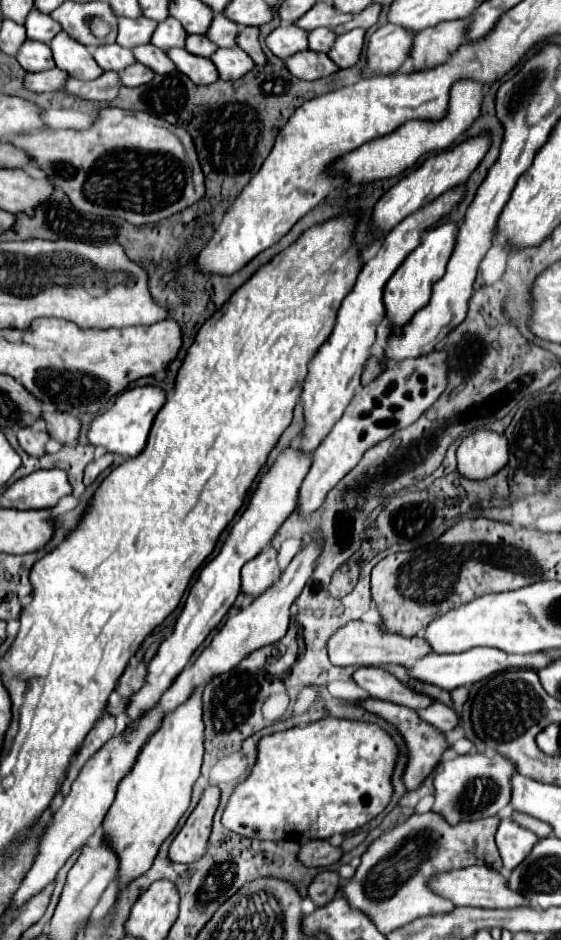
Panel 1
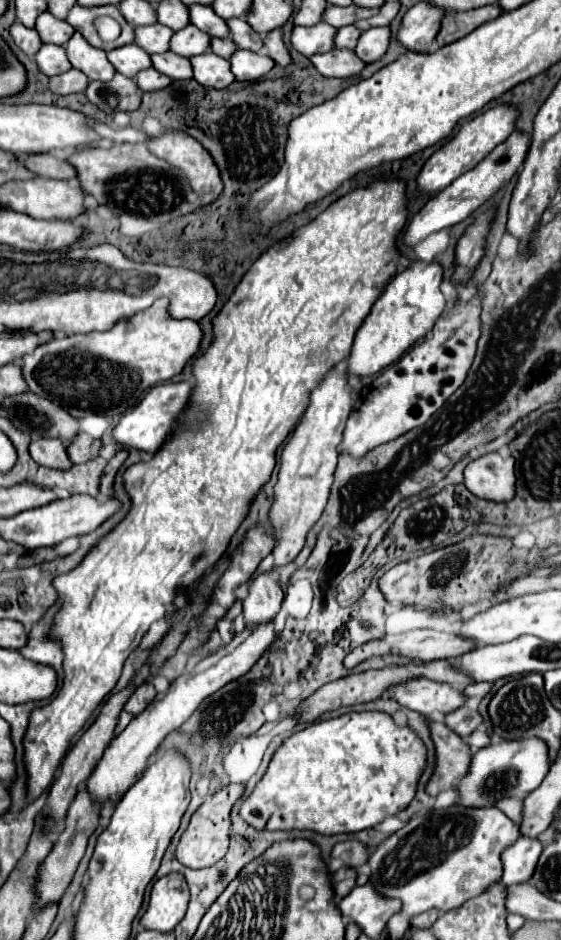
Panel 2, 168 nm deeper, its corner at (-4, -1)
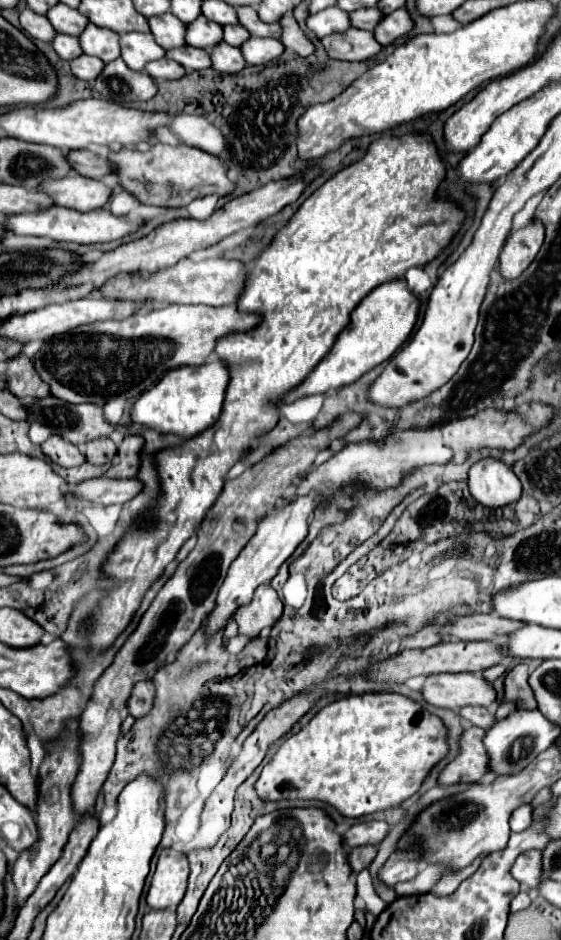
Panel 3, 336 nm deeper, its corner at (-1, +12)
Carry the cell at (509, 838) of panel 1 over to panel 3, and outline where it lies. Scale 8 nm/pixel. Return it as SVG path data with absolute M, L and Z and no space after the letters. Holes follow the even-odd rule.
M532 849L532 851L524 851L516 857L514 865L510 867L512 877L522 885L522 889L526 891L534 891L540 883L540 875L542 875L542 865L540 865L540 857L542 853Z

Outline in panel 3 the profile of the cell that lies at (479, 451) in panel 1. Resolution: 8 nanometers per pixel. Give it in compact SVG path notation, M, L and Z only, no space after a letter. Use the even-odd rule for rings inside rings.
M486 457L468 471L472 497L484 507L504 507L522 495L522 485L514 471L500 459Z

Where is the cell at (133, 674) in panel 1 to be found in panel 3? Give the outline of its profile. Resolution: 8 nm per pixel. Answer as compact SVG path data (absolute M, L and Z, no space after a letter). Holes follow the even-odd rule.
M138 681L128 697L128 711L132 717L144 717L150 707L152 707L152 701L154 701L154 685L152 681Z

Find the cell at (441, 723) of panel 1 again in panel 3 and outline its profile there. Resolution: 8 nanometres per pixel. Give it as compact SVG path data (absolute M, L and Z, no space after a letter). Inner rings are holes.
M462 707L458 711L458 715L466 721L470 721L472 725L482 727L482 729L488 729L494 723L494 715L486 707Z

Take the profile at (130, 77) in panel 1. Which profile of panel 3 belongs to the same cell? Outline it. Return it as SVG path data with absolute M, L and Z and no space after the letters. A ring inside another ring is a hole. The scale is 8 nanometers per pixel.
M158 59L158 61L150 61L144 71L154 79L154 81L160 81L160 79L180 79L186 69L170 59Z

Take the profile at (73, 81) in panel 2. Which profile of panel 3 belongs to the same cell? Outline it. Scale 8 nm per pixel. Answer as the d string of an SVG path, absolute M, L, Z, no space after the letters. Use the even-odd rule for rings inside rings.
M80 55L70 61L70 71L84 81L94 81L94 77L98 77L102 67L104 63L98 61L98 57L90 57L90 55Z

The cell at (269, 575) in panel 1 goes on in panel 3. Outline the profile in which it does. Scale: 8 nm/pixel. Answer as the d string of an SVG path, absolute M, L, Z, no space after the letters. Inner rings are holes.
M260 585L250 603L236 609L234 619L240 633L256 637L264 627L272 627L282 615L282 601L278 593L268 585Z

